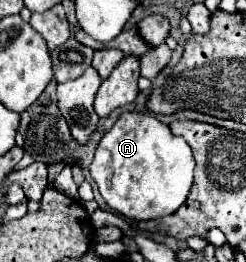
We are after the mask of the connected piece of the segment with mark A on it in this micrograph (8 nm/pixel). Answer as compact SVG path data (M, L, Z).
M123 112L119 120L113 124L113 128L105 132L103 138L99 140L89 172L111 210L131 220L155 220L173 214L187 200L187 194L193 184L193 168L195 168L195 158L185 138L175 136L167 124L159 122L151 114Z

